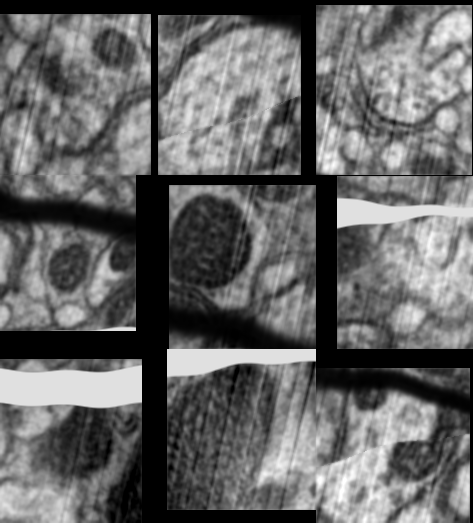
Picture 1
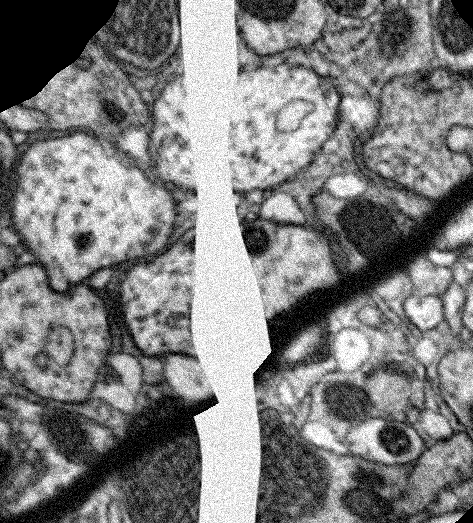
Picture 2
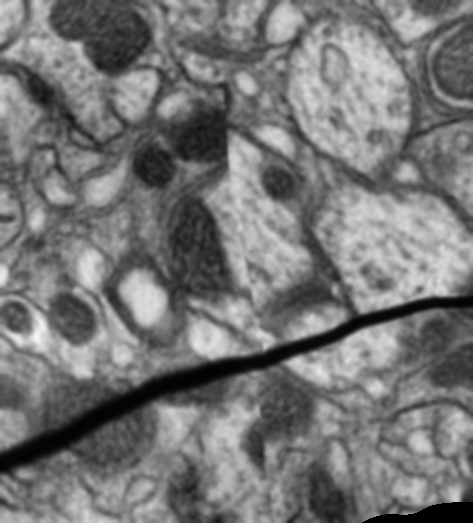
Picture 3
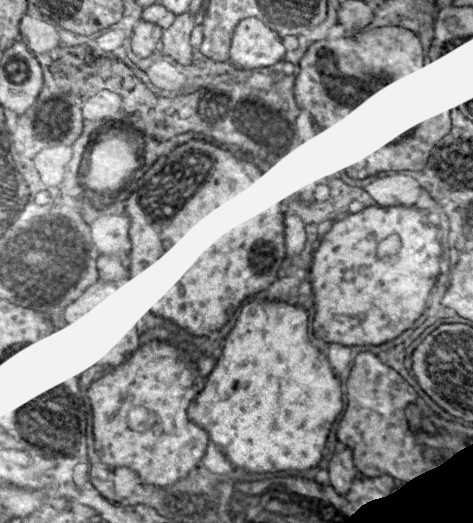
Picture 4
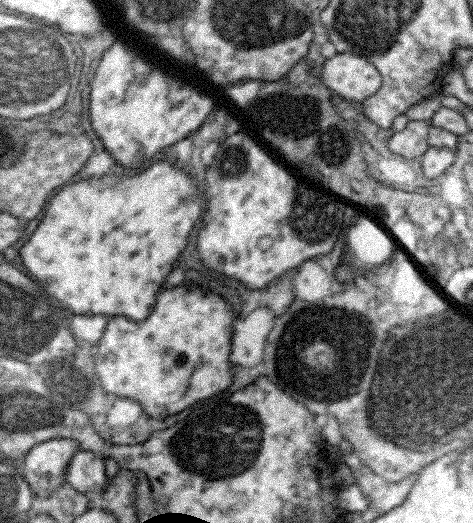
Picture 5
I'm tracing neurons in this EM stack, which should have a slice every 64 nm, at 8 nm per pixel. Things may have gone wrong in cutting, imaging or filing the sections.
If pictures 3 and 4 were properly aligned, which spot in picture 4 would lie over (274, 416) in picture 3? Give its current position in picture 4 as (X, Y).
(46, 422)

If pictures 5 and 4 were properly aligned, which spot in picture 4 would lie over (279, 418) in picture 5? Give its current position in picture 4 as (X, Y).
(10, 321)

